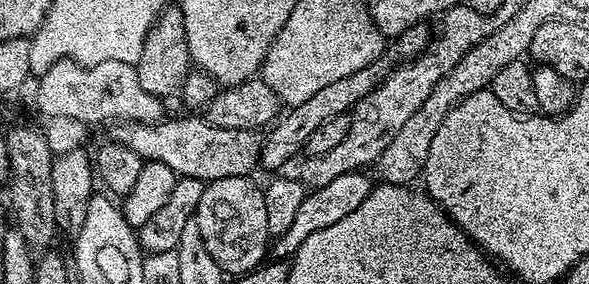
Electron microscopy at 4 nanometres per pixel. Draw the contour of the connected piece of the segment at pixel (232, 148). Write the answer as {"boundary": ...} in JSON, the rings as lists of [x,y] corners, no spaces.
{"boundary":[[[183,114],[180,120],[164,118],[157,124],[133,124],[119,122],[110,129],[110,139],[121,146],[129,146],[143,161],[165,162],[169,170],[175,172],[176,177],[189,180],[201,180],[210,182],[221,178],[233,178],[234,176],[250,177],[251,171],[260,167],[259,153],[261,136],[258,131],[249,130],[225,130],[221,126],[213,126],[199,114]]]}

